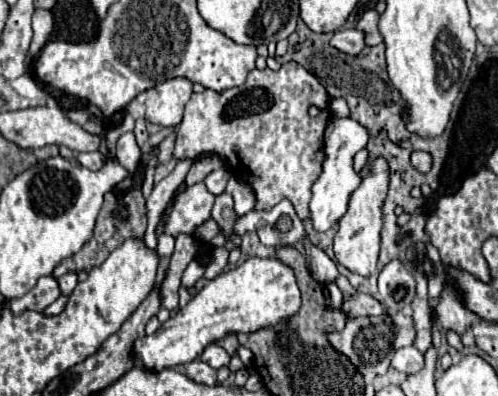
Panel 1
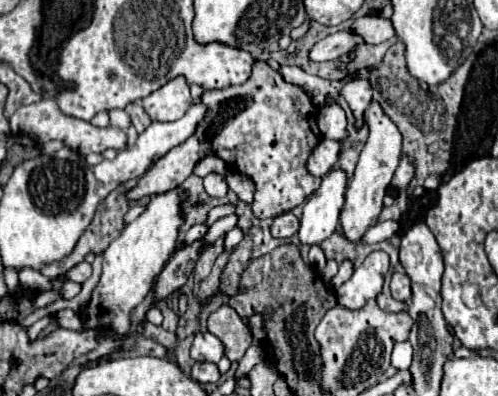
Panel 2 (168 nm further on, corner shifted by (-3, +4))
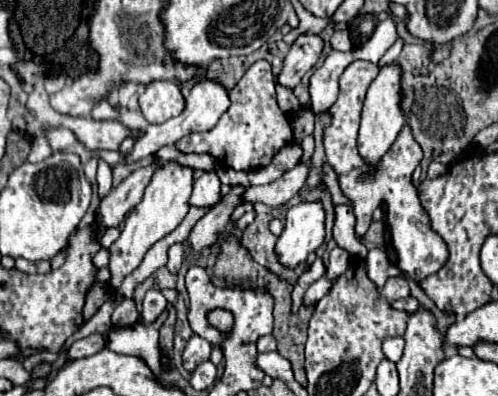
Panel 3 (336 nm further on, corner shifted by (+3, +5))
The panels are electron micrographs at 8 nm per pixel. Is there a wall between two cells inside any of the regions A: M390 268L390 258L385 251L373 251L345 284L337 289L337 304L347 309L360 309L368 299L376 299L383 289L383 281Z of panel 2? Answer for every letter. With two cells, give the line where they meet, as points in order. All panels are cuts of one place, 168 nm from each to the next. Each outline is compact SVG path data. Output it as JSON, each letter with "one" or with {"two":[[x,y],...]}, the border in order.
{"A":"one"}

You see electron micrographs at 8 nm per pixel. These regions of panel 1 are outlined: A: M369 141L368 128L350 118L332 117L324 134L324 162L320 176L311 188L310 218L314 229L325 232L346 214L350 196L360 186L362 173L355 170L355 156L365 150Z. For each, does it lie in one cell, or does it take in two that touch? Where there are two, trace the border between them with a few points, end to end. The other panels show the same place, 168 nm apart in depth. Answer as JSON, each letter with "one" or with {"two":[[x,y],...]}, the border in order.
{"A":"one"}

